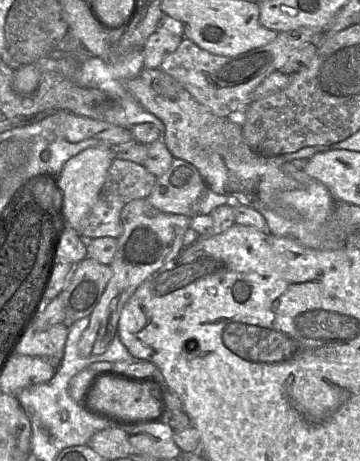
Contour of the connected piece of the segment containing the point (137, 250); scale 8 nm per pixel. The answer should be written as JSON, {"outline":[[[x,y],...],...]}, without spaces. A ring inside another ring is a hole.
{"outline":[[[146,198],[128,202],[120,213],[122,234],[118,238],[117,250],[110,267],[111,278],[101,296],[101,299],[89,316],[89,325],[83,332],[79,343],[78,353],[82,358],[103,354],[117,334],[118,321],[121,311],[136,289],[152,274],[172,261],[184,248],[183,239],[191,224],[191,217],[179,214],[164,213],[153,207]]]}

